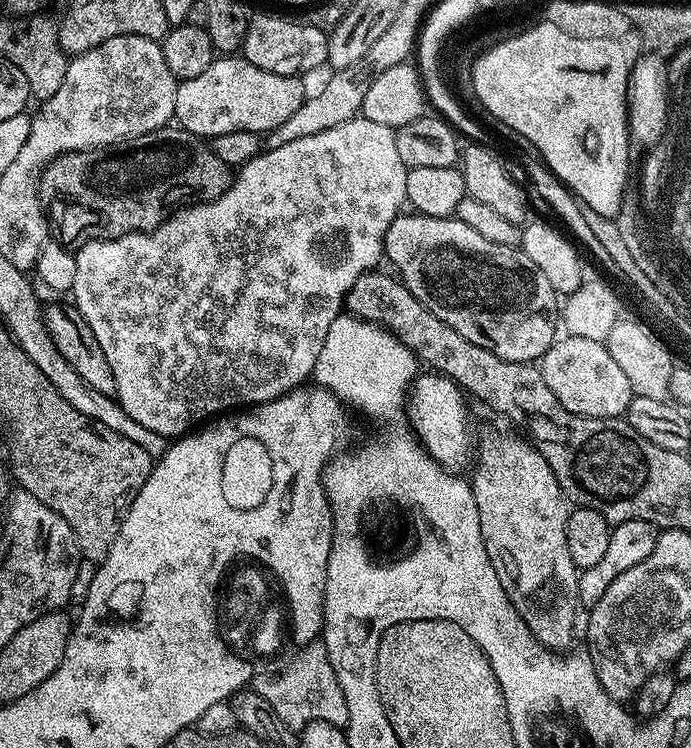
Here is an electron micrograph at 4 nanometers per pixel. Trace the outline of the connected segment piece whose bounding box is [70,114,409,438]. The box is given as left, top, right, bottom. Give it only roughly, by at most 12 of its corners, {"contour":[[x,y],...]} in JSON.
{"contour":[[363,114],[74,252],[179,438],[312,376],[408,169]]}

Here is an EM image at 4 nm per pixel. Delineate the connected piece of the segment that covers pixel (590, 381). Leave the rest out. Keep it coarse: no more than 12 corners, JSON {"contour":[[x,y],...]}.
{"contour":[[563,335],[538,367],[571,413],[619,419],[632,387],[603,341]]}

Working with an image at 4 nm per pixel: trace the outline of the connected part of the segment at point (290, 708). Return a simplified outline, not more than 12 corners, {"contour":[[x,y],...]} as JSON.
{"contour":[[303,645],[255,692],[288,728],[344,728],[346,698],[326,646]]}

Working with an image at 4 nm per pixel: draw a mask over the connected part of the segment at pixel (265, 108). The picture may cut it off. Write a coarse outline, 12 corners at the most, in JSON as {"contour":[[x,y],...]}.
{"contour":[[224,54],[177,83],[201,138],[267,134],[306,98],[294,76]]}

